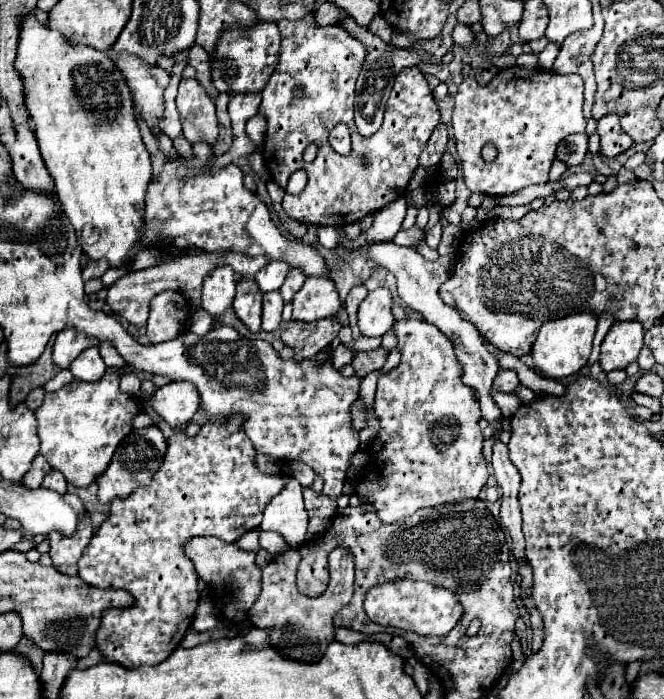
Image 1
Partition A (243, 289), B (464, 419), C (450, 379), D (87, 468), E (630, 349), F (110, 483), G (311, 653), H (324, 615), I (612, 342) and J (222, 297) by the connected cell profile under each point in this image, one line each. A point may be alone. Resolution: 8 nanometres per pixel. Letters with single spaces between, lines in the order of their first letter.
A
B C
D
E I
F
G H
J

